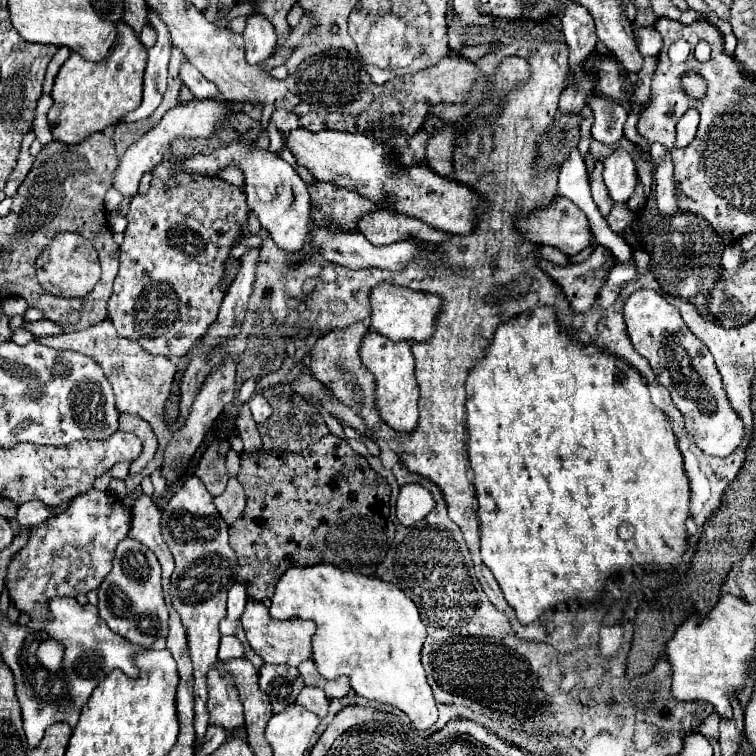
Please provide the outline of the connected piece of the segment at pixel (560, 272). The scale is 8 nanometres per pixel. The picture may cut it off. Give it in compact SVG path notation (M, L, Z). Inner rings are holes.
M608 248L600 250L602 250L600 254L592 254L590 260L582 264L558 266L546 260L540 262L540 266L548 272L548 276L560 284L560 288L564 290L576 312L588 312L596 304L600 288L608 278L610 272L608 256L612 254Z

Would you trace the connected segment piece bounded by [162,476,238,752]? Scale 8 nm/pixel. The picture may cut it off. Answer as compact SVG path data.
M190 476L182 488L170 498L162 512L162 536L168 544L176 568L170 580L172 606L180 614L186 630L188 656L194 664L194 730L196 730L196 752L204 740L208 728L206 708L206 672L216 662L220 630L218 624L226 616L226 594L236 584L238 562L236 554L228 544L228 524L218 514L214 498L198 476Z

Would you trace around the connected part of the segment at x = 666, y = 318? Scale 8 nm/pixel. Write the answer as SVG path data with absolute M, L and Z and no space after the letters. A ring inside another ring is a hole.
M636 290L624 306L624 322L636 352L650 362L658 384L668 388L674 406L682 412L686 432L694 438L696 446L710 456L732 454L744 436L742 420L724 394L710 350L686 328L676 306L654 290Z

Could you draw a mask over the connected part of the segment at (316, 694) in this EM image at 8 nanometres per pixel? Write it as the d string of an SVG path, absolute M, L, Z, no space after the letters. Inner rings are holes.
M302 688L302 696L298 698L298 704L306 706L310 712L318 714L320 718L324 718L328 714L328 704L330 700L324 696L324 692L320 692L320 688Z

